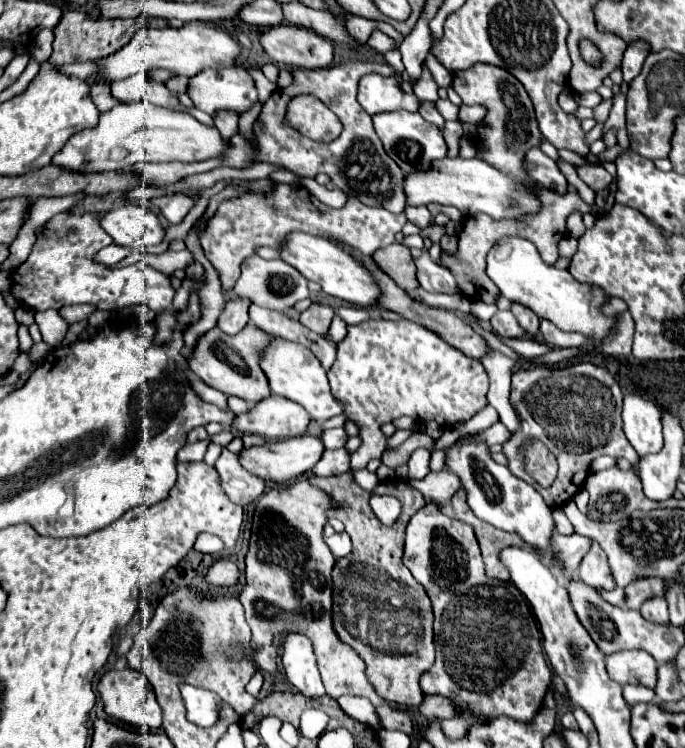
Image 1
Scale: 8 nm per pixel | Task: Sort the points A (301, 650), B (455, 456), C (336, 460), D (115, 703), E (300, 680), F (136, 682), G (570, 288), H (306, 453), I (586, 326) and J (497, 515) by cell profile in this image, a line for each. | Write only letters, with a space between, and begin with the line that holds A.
A E
B J
C
D F
G I
H

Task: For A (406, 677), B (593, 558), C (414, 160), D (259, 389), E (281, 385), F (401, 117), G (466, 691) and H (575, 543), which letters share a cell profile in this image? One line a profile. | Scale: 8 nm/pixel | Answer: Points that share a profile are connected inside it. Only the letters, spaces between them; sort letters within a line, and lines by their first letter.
A
B
C F
D
E
G
H

